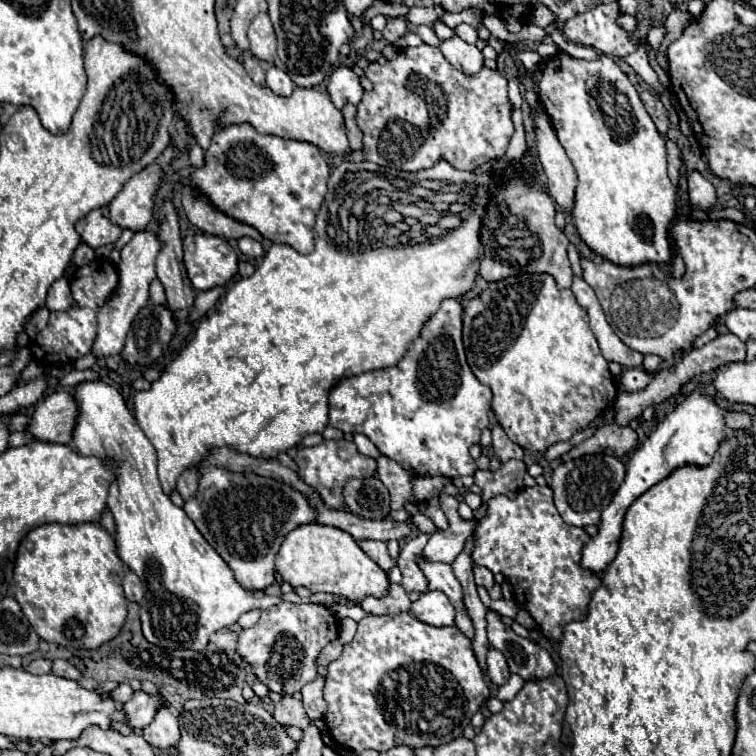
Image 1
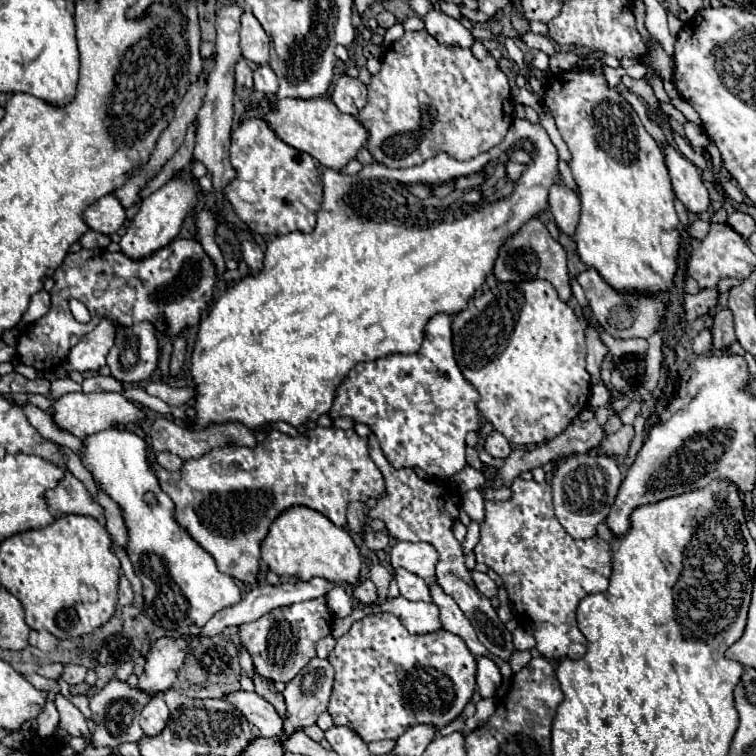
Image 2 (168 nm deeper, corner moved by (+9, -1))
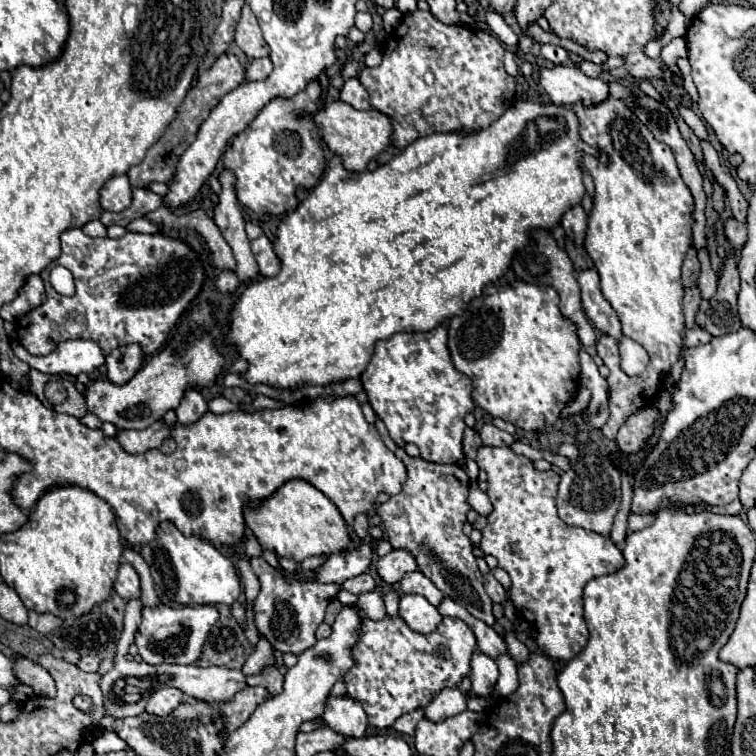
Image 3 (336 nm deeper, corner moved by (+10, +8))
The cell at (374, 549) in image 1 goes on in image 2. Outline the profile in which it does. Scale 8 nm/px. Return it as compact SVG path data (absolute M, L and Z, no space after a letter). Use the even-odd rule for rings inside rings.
M372 564L368 574L370 574L370 580L378 586L378 600L376 600L376 604L384 602L386 600L386 592L388 592L388 582L390 582L388 570L382 564Z

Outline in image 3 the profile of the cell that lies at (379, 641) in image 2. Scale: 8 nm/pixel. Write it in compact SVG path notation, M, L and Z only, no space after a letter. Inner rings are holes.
M385 617L385 621L369 621L363 619L361 623L361 637L357 645L353 647L353 659L355 665L345 673L345 683L347 683L347 693L349 697L357 699L369 719L369 725L375 729L387 729L391 727L401 715L417 709L417 707L427 707L429 701L445 687L457 687L465 675L471 671L471 655L475 651L475 635L471 627L455 617L443 617L439 627L429 633L413 633L401 617Z

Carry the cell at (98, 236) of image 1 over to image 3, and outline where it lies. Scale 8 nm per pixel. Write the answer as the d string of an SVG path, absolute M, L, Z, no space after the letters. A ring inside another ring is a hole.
M127 175L111 177L101 189L101 207L105 211L123 211L131 205L131 183Z

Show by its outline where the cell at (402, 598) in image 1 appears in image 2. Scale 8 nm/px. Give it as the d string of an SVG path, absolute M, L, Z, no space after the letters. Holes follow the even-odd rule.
M364 580L354 588L354 598L362 604L374 604L378 598L378 588L374 586L374 582Z

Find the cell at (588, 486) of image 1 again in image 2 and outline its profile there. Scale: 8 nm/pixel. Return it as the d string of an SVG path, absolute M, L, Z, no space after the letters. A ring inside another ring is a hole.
M588 452L588 454L576 454L564 458L558 464L552 480L552 502L554 502L556 518L560 520L564 530L572 538L592 538L596 526L604 522L610 510L610 502L614 502L620 482L622 482L620 468L610 456Z

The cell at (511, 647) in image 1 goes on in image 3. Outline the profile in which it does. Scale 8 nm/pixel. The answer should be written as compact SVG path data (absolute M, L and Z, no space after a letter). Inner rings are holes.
M377 419L375 427L383 443L405 463L409 473L405 487L397 495L389 497L387 503L377 507L377 515L383 521L389 543L395 549L409 551L415 557L419 571L427 579L431 579L431 583L437 589L441 589L461 607L465 607L477 619L485 621L487 625L493 625L495 617L491 613L491 599L485 593L483 575L471 551L473 545L469 537L463 535L461 531L463 523L467 521L465 515L471 509L467 503L467 493L469 493L467 473L459 465L439 465L439 463L429 463L421 457L409 457L389 437L389 431L385 429L381 419Z

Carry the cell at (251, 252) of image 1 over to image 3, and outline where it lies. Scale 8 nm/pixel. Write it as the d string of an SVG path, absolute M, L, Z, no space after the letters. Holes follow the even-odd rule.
M259 237L255 241L251 241L251 249L255 253L255 259L259 263L259 269L261 269L261 275L263 277L275 277L281 269L281 259L277 257L275 249L273 249L273 243L269 237Z

